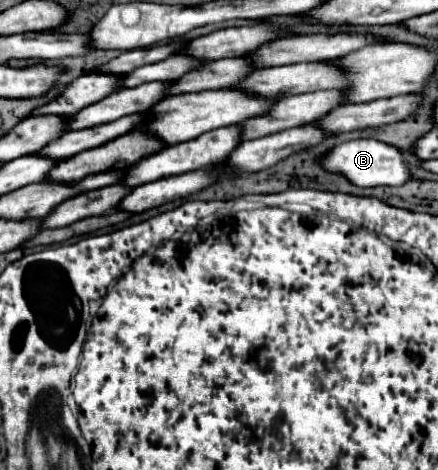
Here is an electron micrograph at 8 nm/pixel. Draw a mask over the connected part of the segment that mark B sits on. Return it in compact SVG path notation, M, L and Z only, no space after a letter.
M352 140L352 142L342 142L334 150L330 150L324 156L322 166L328 172L338 172L344 174L350 182L362 188L372 188L372 186L402 186L410 180L414 180L412 172L408 170L408 164L404 160L404 152L392 144L380 142L380 140Z

